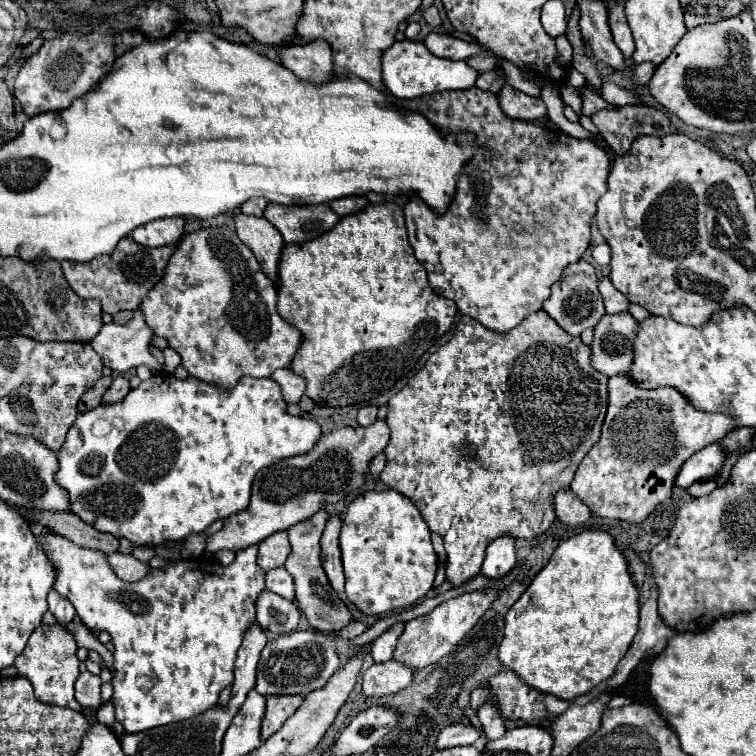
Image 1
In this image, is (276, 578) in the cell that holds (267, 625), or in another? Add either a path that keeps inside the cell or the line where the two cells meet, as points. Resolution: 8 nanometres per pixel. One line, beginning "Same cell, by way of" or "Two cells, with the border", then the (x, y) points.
Two cells, with the border (266, 589), (276, 595), (280, 595), (284, 599), (295, 600)

